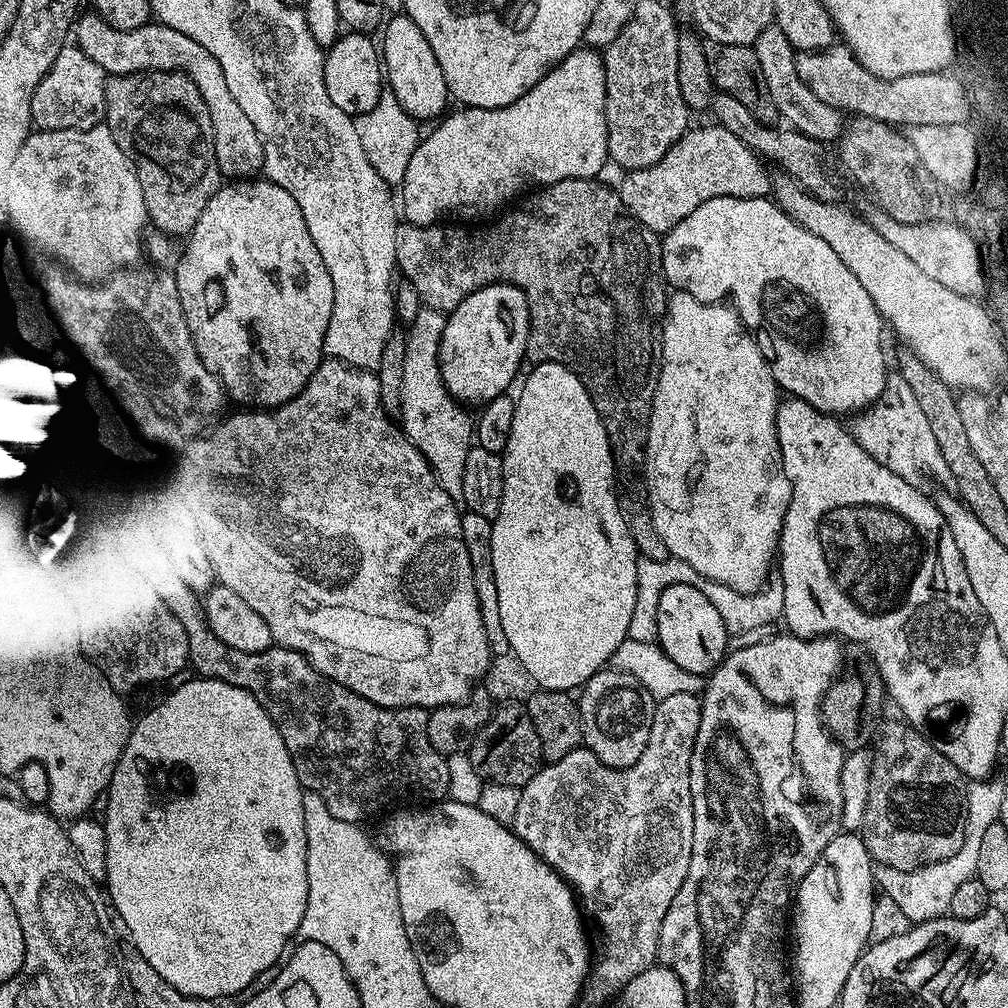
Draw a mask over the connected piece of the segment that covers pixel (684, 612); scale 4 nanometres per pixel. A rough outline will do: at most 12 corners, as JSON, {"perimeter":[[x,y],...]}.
{"perimeter":[[676,582],[654,627],[682,666],[715,671],[730,648],[713,599]]}

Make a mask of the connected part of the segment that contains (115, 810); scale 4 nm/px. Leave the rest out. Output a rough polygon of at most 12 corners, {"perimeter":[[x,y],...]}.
{"perimeter":[[241,687],[180,690],[106,791],[106,896],[197,1000],[280,980],[304,792]]}

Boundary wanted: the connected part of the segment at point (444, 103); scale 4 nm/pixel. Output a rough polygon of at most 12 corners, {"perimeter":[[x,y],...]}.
{"perimeter":[[406,15],[383,28],[382,64],[418,122],[449,111],[446,77]]}

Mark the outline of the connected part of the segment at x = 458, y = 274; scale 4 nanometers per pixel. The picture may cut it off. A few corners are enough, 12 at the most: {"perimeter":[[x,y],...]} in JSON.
{"perimeter":[[404,226],[399,271],[450,313],[471,294],[472,230]]}

